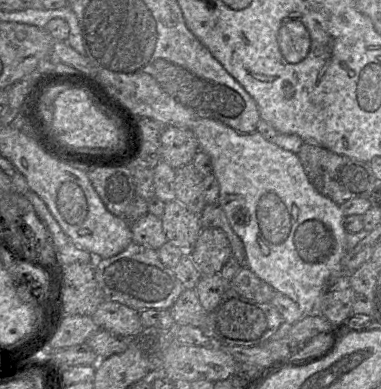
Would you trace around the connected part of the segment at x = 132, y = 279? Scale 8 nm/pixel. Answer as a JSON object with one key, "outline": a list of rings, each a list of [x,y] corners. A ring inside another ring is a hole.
{"outline":[[[133,241],[115,256],[96,259],[94,267],[102,300],[118,302],[138,312],[145,309],[170,310],[185,289],[174,268],[161,262],[157,250]]]}

